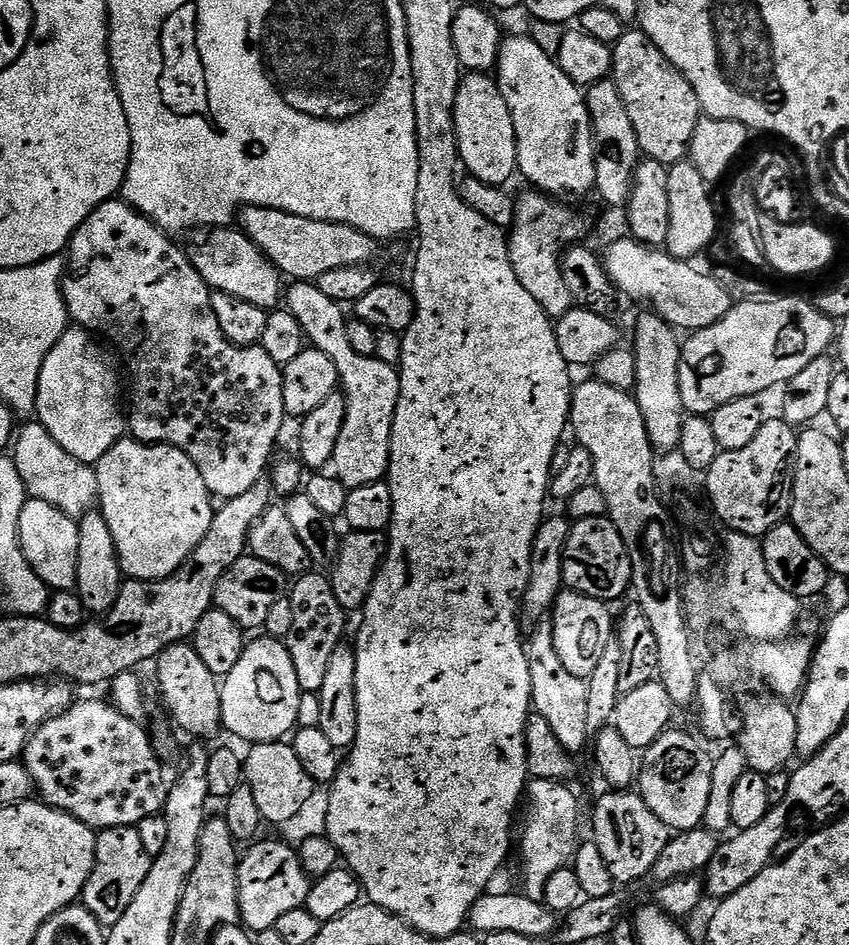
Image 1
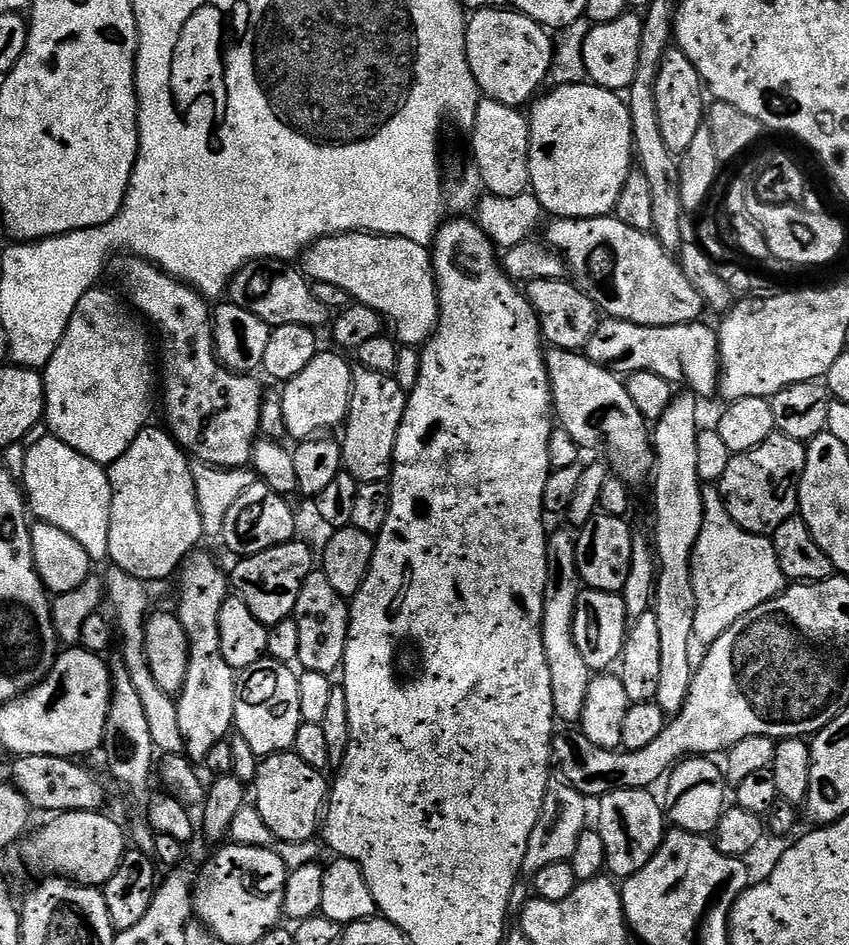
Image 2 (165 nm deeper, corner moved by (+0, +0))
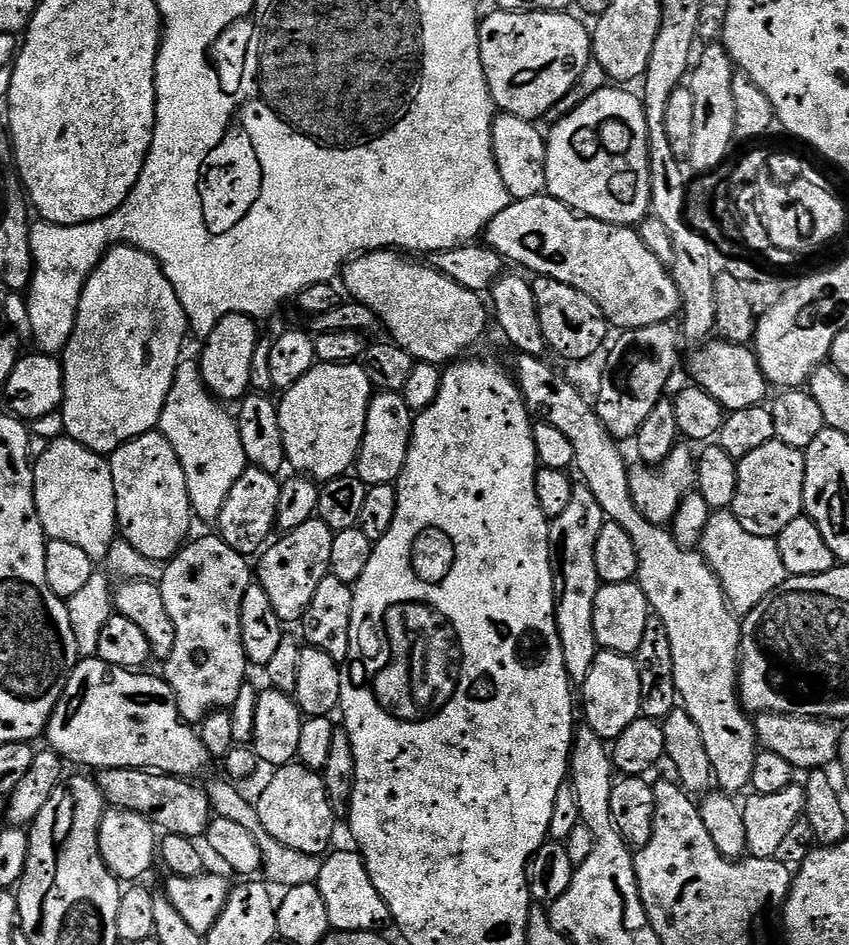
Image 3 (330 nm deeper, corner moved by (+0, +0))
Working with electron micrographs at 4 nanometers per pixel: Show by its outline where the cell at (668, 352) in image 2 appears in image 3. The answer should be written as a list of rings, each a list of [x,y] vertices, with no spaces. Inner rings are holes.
[[[712,338],[699,345],[693,352],[696,353],[688,364],[689,370],[692,371],[691,383],[706,390],[710,398],[714,398],[724,407],[725,413],[758,408],[769,399],[770,385],[762,374],[762,366],[751,347],[728,344],[725,340]]]

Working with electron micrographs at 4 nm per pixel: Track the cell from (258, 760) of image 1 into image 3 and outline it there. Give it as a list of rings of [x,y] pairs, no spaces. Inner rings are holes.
[[[299,762],[277,767],[273,772],[276,773],[269,778],[268,785],[260,792],[260,797],[254,800],[266,833],[290,850],[323,857],[333,847],[332,835],[336,832],[337,824],[323,775]]]

